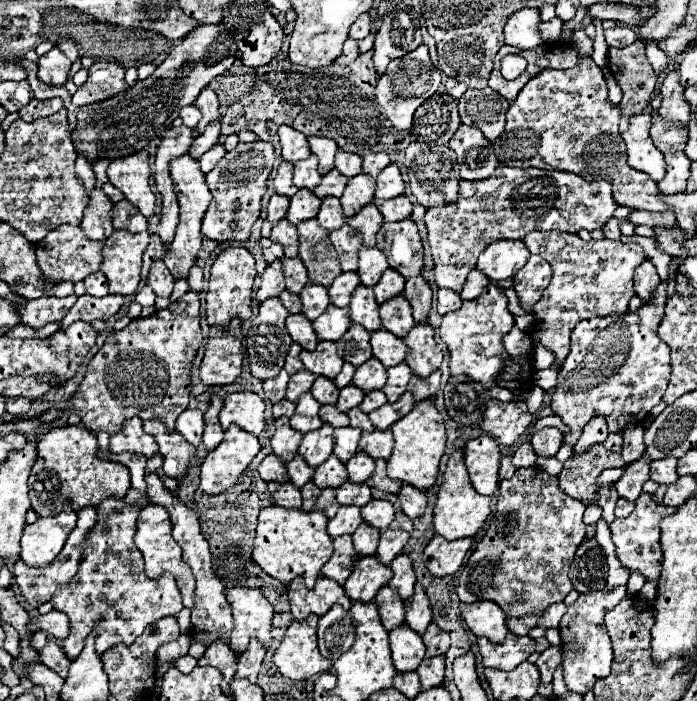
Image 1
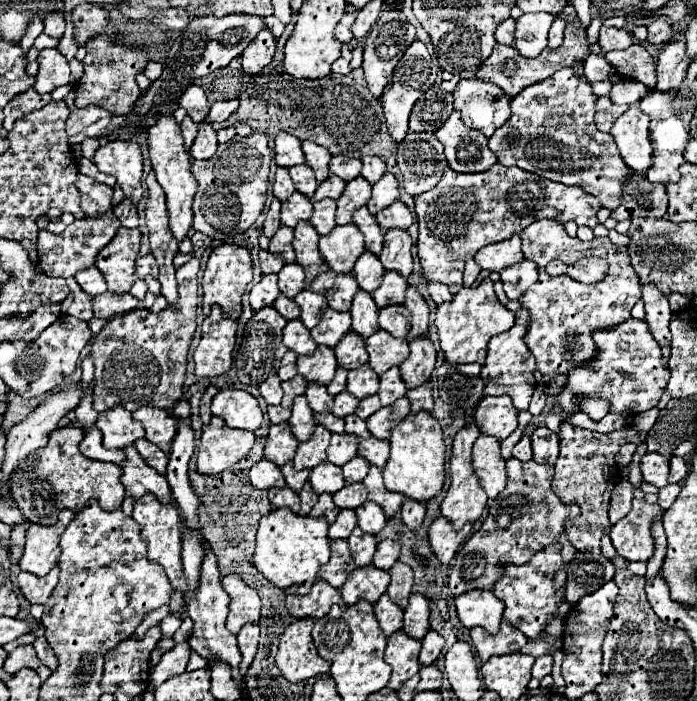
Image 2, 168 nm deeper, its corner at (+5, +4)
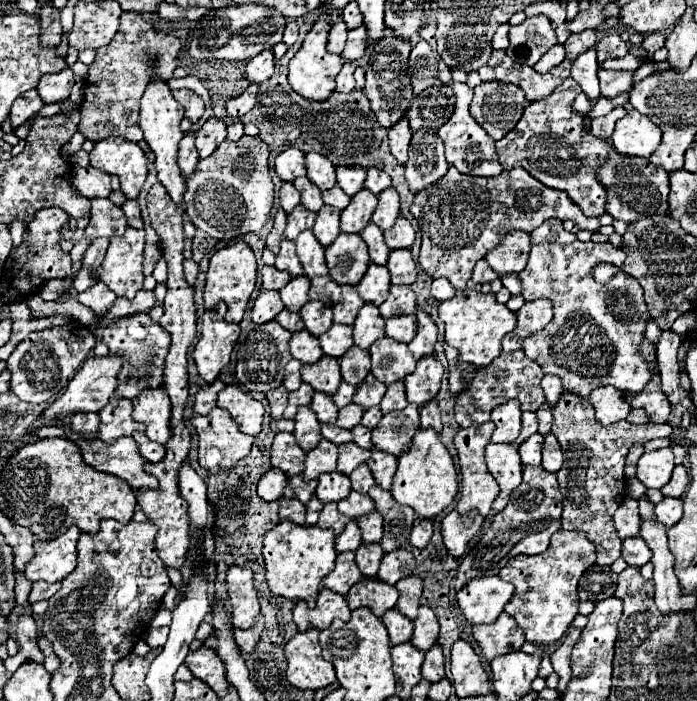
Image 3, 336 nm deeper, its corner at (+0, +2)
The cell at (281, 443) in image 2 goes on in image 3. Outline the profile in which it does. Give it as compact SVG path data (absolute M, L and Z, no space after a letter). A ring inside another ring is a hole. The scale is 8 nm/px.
M279 432L275 436L271 448L271 464L279 468L287 478L293 478L295 474L303 472L303 458L305 452L299 448L293 434Z

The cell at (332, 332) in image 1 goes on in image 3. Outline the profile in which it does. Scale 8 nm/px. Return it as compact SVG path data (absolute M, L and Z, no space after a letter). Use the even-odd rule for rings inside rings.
M333 324L325 334L319 336L321 348L331 358L341 358L353 346L353 328L347 324Z

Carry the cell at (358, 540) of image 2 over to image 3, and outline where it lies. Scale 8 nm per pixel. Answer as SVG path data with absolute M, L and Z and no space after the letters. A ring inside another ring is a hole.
M361 544L355 550L355 564L359 566L361 574L367 578L377 574L381 558L383 558L383 550L379 544Z

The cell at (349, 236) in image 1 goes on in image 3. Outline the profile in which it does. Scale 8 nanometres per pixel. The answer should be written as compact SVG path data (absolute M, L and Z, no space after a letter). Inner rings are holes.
M339 234L335 242L325 248L325 262L331 280L339 286L357 286L371 264L367 246L359 234Z

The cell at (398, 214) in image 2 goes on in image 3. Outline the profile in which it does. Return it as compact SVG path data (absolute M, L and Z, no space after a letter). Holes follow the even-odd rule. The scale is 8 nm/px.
M403 216L397 218L395 226L385 230L385 242L389 246L389 250L399 250L399 248L411 248L415 240L415 230L411 226L409 220L405 220Z

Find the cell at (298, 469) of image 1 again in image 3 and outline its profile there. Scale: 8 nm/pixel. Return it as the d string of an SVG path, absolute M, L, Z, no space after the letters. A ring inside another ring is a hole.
M293 476L289 480L291 488L295 490L295 498L301 502L301 504L307 504L309 498L315 494L315 488L317 488L317 480L315 482L305 482L303 476Z

